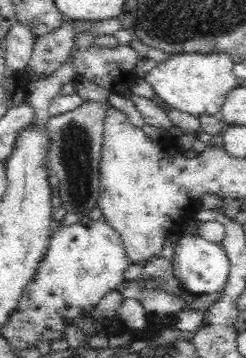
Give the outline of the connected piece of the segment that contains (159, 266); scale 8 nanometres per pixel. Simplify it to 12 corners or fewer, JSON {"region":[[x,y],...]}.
{"region":[[155,255],[140,265],[142,292],[163,290],[182,301],[180,312],[195,310],[191,294],[176,280],[172,259]]}

